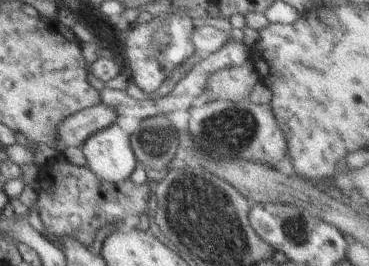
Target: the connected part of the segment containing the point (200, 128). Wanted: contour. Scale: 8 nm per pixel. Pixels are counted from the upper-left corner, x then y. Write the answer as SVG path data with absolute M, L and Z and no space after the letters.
M218 99L189 109L188 133L194 145L212 157L246 159L276 167L287 155L287 143L272 113L271 103L254 104L249 99L239 102Z

